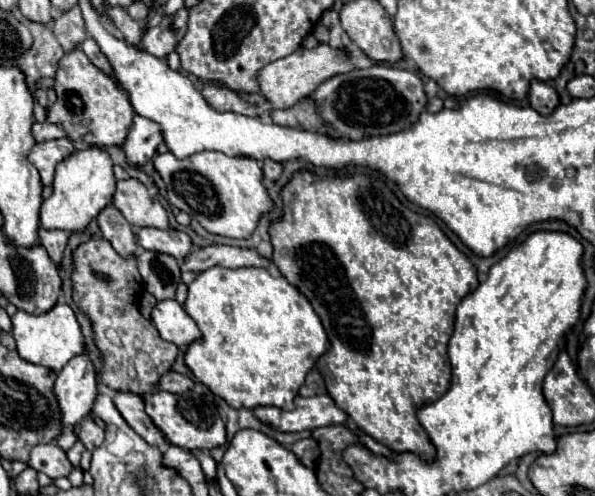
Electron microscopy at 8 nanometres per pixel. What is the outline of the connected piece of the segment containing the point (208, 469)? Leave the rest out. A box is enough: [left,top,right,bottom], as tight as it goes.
[193,450,215,480]

